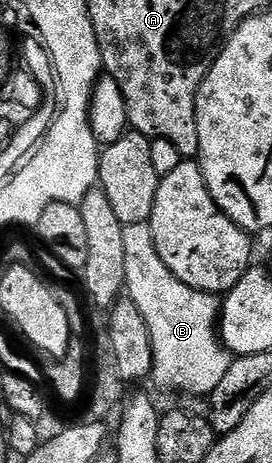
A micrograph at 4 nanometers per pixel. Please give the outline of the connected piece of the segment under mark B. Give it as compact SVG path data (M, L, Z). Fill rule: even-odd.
M133 223L132 225L123 226L123 234L125 235L125 279L127 280L125 286L126 296L133 299L133 303L137 303L137 311L141 311L141 315L145 319L145 323L149 327L149 335L153 343L153 359L155 365L151 368L151 377L163 389L168 389L171 393L188 393L191 397L203 397L203 399L210 398L211 393L217 387L217 383L221 383L221 378L224 377L225 371L229 371L233 357L228 352L226 346L220 340L220 334L217 332L217 326L220 318L221 301L216 294L202 293L193 287L189 287L185 283L181 283L167 267L165 263L161 263L161 257L157 255L157 249L153 247L153 231L148 223Z

